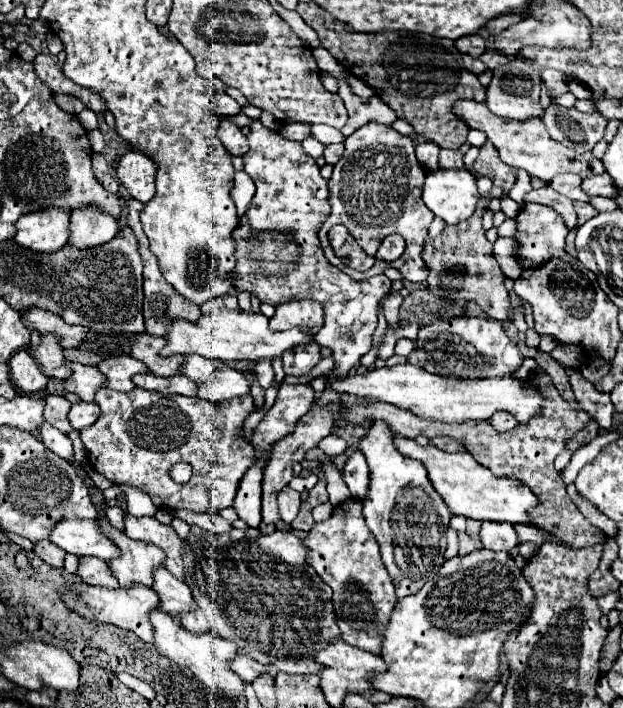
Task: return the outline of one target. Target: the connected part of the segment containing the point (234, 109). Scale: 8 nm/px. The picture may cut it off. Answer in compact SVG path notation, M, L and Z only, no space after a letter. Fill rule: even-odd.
M217 92L211 110L215 116L225 118L225 116L237 116L241 112L241 106L231 96L227 96L225 92Z

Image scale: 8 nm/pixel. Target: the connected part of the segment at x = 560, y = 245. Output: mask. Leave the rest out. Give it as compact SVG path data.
M525 204L517 216L517 232L513 236L519 244L519 250L517 250L519 264L523 268L533 268L533 266L543 266L551 258L561 258L565 254L567 234L569 230L559 212L541 204Z

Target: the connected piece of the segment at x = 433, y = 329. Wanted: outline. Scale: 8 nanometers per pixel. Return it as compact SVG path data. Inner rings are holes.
M461 316L453 320L435 320L419 330L415 340L417 358L421 368L429 374L449 376L449 378L489 378L513 374L521 362L523 354L517 344L505 334L501 322L491 318Z

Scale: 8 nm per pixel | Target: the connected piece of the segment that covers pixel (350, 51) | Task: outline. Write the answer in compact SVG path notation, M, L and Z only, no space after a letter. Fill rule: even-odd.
M299 2L297 14L317 32L321 46L327 48L349 74L369 84L375 94L395 110L397 118L413 126L415 134L451 150L467 142L469 128L451 112L451 106L461 98L485 100L485 88L475 74L463 68L461 54L453 46L453 40L407 32L351 32L347 24L337 22L315 2Z

